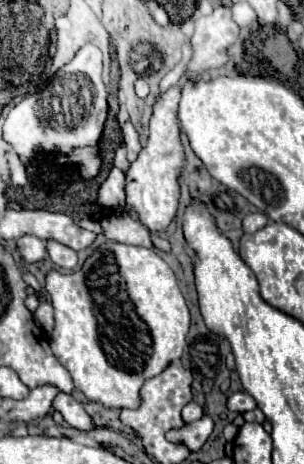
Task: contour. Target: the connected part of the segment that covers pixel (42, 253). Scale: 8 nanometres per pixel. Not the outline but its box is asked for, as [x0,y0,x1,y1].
[17,235,47,263]

